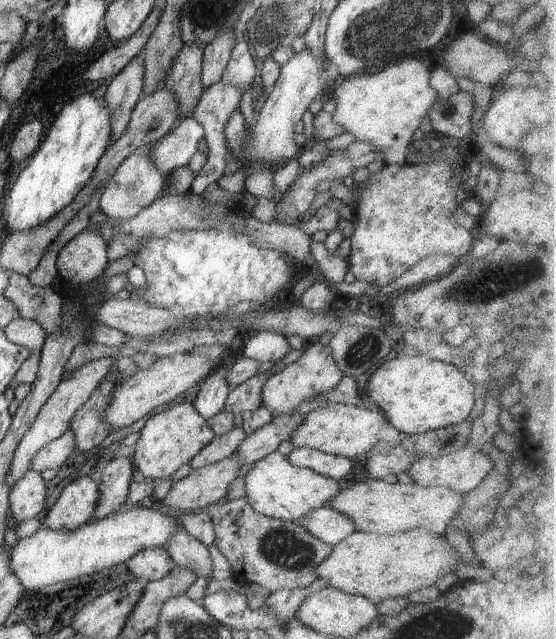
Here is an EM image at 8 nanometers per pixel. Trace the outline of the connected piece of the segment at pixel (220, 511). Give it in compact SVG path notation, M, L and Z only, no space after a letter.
M246 498L218 501L215 504L210 504L206 510L214 523L214 531L216 532L213 544L226 557L232 566L233 578L241 584L264 586L272 593L281 589L305 588L318 579L316 566L327 556L330 556L333 551L332 545L321 542L312 536L306 528L302 528L300 524L257 514Z

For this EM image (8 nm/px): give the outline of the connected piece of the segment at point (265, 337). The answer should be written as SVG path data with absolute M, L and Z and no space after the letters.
M257 332L247 336L241 343L240 355L258 363L278 363L291 352L287 337L274 332Z

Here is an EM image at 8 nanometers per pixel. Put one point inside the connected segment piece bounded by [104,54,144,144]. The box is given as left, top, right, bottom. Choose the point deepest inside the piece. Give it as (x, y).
(124, 92)

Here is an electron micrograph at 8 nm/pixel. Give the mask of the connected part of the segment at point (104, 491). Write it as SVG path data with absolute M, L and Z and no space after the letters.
M132 457L112 458L99 474L100 500L94 510L93 520L106 518L119 512L128 497L129 487L135 472Z

